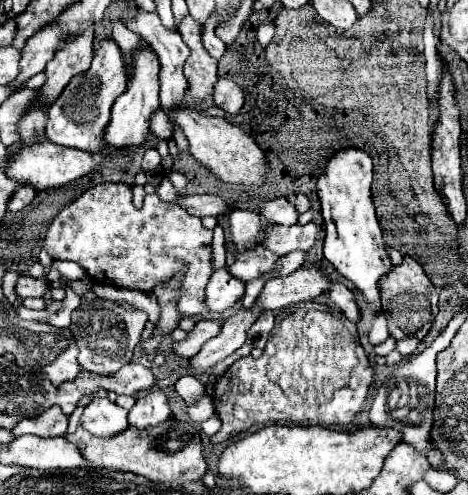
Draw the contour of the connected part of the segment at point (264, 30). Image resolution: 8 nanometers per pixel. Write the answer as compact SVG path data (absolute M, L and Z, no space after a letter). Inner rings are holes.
M270 18L270 20L266 20L264 24L258 26L258 42L260 42L262 46L266 46L266 44L274 38L274 28L276 28L274 18Z

